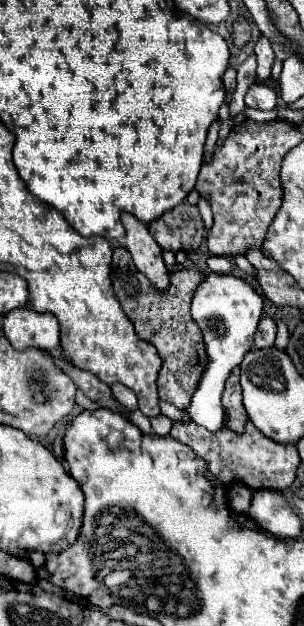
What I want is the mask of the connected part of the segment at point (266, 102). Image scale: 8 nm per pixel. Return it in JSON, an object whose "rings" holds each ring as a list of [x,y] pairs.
{"rings":[[[253,82],[247,96],[245,96],[247,108],[259,108],[259,110],[273,110],[277,106],[277,92],[273,86],[263,82]]]}

